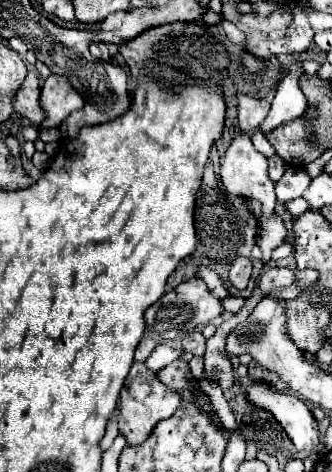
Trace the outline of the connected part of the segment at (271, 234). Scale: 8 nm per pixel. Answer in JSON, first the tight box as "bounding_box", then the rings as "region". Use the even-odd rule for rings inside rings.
{"bounding_box":[258,214,288,264],"region":[[[272,214],[270,218],[262,218],[260,220],[260,230],[258,230],[258,246],[262,250],[262,262],[268,264],[272,250],[280,244],[280,240],[284,240],[288,236],[284,220],[278,214]]]}

